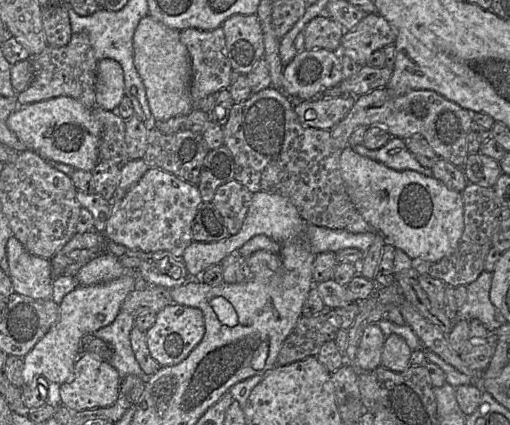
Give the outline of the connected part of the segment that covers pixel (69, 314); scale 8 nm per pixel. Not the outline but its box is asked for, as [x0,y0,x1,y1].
[23,273,145,386]

